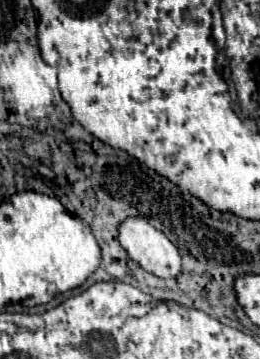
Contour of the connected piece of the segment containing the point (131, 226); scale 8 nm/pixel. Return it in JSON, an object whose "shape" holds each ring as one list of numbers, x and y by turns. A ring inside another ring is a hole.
{"shape":[[129,217,119,227,119,241,133,261,145,271,171,279,181,273,181,255,177,247,143,217]]}

